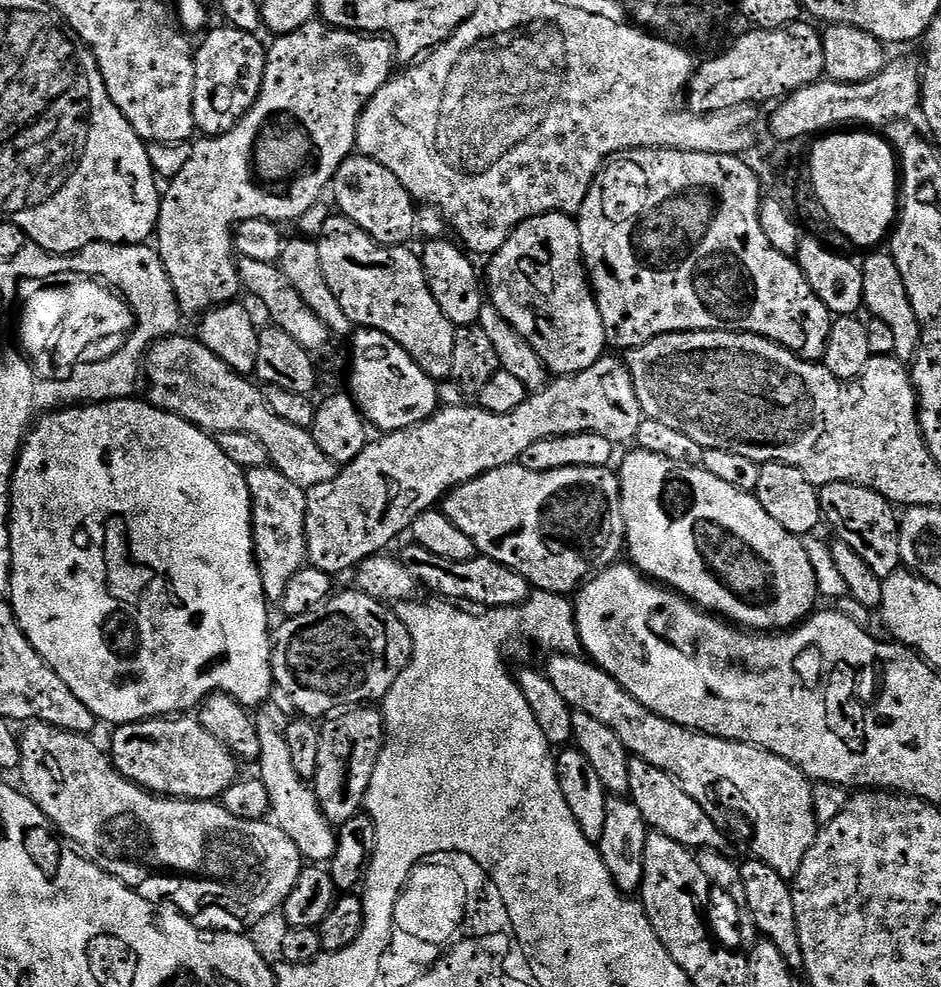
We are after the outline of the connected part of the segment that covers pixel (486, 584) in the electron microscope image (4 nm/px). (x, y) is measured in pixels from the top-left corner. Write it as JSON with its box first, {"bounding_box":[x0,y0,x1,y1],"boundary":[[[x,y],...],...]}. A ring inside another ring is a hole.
{"bounding_box":[398,546,530,610],"boundary":[[[409,546],[398,552],[398,559],[406,570],[410,570],[410,574],[421,589],[429,588],[432,591],[429,593],[433,597],[443,598],[449,602],[463,602],[480,610],[513,608],[526,603],[530,595],[528,580],[522,578],[518,570],[510,570],[510,566],[502,566],[502,562],[494,562],[494,558],[486,558],[478,554],[466,562],[450,562],[450,558],[438,558],[438,554],[430,554],[430,550],[425,548]]]}

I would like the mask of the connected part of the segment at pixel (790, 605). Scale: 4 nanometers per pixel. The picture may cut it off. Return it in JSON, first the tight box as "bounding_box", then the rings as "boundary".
{"bounding_box":[618,450,818,634],"boundary":[[[632,450],[625,458],[618,475],[628,535],[626,556],[649,580],[679,592],[693,604],[745,630],[761,634],[791,630],[813,615],[818,593],[814,566],[806,558],[804,541],[778,526],[753,493],[726,486],[702,466],[685,468],[658,454],[639,450]]]}

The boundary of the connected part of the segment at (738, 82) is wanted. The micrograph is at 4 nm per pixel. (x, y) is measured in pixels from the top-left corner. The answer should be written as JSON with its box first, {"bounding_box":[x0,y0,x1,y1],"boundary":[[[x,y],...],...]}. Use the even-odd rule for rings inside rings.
{"bounding_box":[686,22,826,116],"boundary":[[[801,22],[782,30],[748,30],[721,56],[701,63],[693,72],[686,89],[687,111],[694,116],[712,116],[716,112],[731,113],[736,110],[732,108],[744,108],[747,104],[771,105],[816,84],[824,76],[826,54],[822,54],[821,29],[812,24]]]}

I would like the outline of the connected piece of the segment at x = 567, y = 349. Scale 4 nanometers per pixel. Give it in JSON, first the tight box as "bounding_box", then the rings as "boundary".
{"bounding_box":[486,212,606,377],"boundary":[[[551,212],[545,216],[535,216],[522,222],[506,238],[506,242],[487,261],[486,292],[490,302],[534,346],[549,373],[557,377],[572,376],[576,372],[594,366],[605,355],[606,341],[602,314],[596,305],[596,297],[584,267],[584,257],[580,254],[580,235],[576,220],[563,212]]]}

